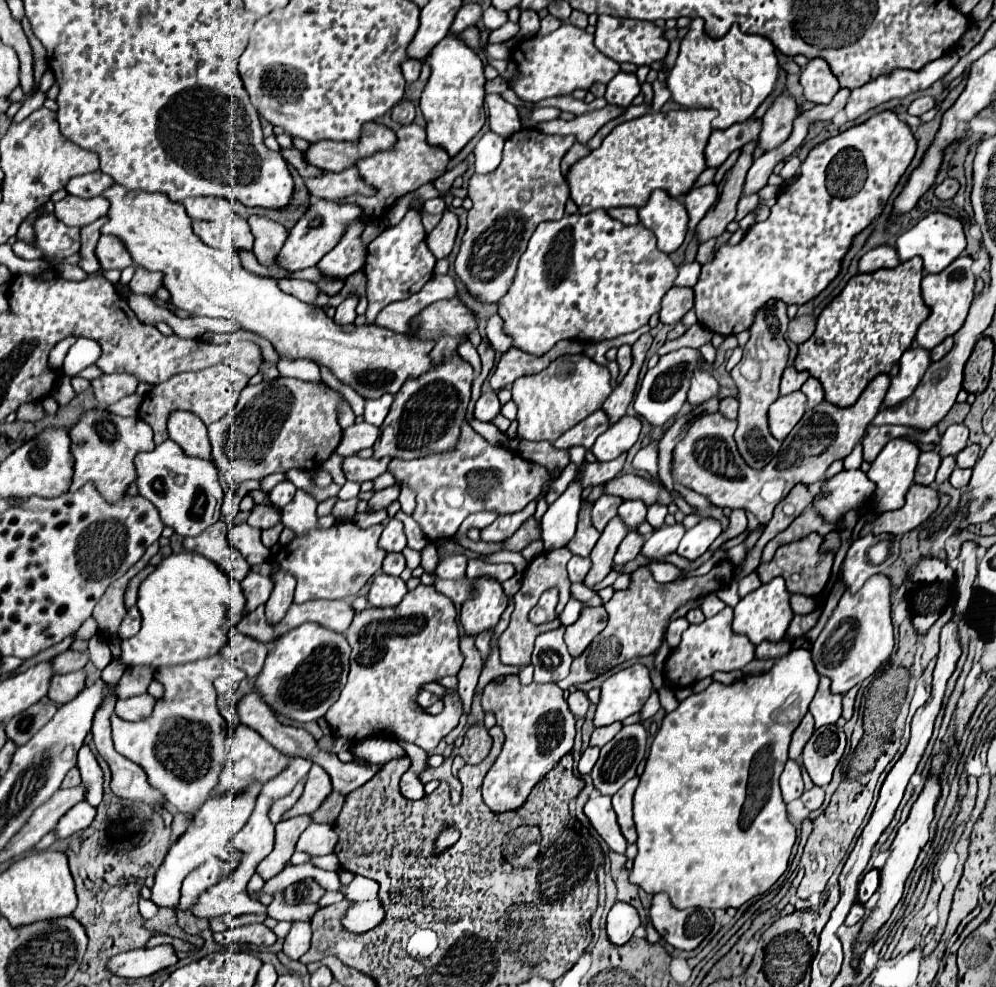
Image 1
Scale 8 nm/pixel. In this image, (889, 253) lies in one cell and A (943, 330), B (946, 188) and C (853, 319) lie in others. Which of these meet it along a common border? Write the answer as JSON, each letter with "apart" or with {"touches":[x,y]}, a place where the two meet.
{"A":"apart","B":"apart","C":{"touches":[880,268]}}

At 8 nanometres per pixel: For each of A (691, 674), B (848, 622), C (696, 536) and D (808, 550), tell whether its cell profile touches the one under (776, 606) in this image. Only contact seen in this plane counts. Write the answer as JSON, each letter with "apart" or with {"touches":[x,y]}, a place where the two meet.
{"A":{"touches":[740,633]},"B":"apart","C":"apart","D":{"touches":[784,580]}}

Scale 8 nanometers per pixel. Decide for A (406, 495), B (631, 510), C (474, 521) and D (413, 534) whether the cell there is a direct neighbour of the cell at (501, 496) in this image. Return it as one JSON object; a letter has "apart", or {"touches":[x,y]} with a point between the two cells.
{"A":{"touches":[413,493]},"B":"apart","C":{"touches":[476,511]},"D":{"touches":[420,527]}}

